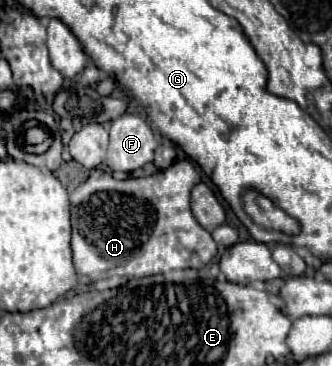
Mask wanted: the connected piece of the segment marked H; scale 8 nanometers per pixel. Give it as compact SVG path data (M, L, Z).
M176 161L164 171L142 179L114 179L112 173L94 169L90 177L70 193L72 205L72 253L78 275L104 279L108 275L156 275L172 269L200 269L212 261L218 247L210 233L198 225L190 211L190 191L200 181L198 171L190 161Z

